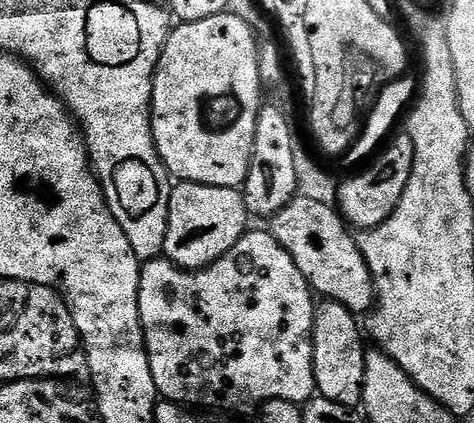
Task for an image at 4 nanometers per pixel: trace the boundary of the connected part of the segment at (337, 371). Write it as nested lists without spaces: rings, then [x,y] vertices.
[[[325,302],[313,313],[313,378],[317,392],[324,399],[348,405],[349,399],[359,392],[359,369],[364,359],[361,332],[357,329],[358,317],[342,304]]]

